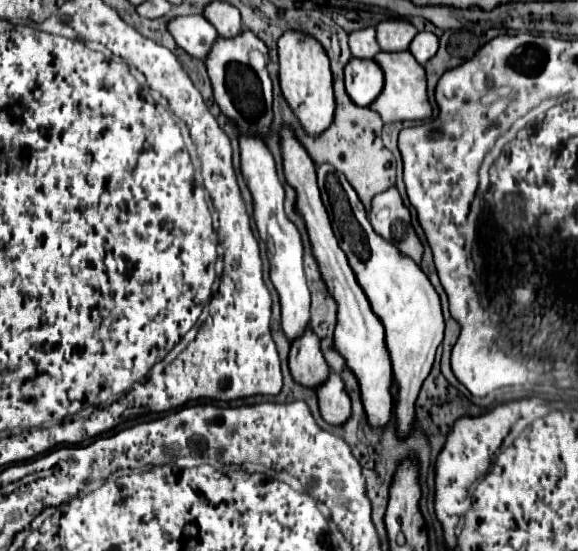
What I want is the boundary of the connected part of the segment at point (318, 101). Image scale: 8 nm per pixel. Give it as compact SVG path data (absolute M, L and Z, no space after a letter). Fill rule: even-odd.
M287 31L279 39L279 81L283 95L297 115L299 123L303 125L305 133L311 137L321 135L329 129L335 115L335 95L333 95L333 81L331 81L331 69L325 49L319 41L313 37L307 37L305 33Z

